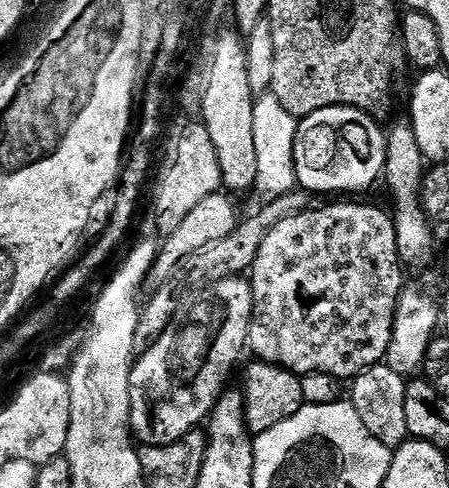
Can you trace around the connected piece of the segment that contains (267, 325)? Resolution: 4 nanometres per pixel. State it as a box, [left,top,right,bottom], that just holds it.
[248,203,404,381]

